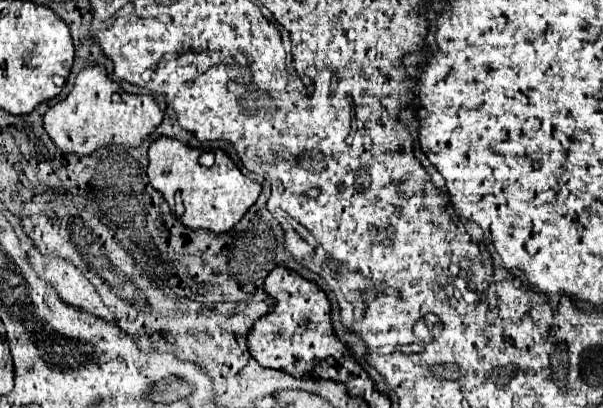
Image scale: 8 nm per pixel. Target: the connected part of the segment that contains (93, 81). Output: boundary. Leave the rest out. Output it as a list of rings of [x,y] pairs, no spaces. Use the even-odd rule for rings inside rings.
[[[86,67],[76,77],[68,97],[44,115],[44,131],[60,151],[86,157],[100,147],[124,145],[124,141],[144,143],[144,139],[148,139],[162,123],[162,117],[164,115],[152,95],[122,93],[120,85],[106,75],[104,67]]]

